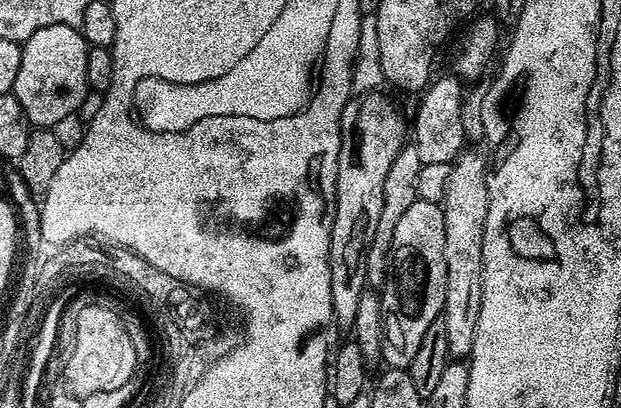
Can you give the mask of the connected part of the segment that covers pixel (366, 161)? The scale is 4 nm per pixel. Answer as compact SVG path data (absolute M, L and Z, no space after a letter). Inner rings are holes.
M373 91L359 98L360 110L356 113L356 130L352 137L345 136L343 148L336 164L336 203L332 214L330 235L330 303L338 326L350 327L354 323L358 303L368 286L366 259L374 231L378 231L378 215L382 215L384 190L388 188L390 167L398 159L406 144L404 136L410 133L404 126L404 117L396 105L384 94Z

